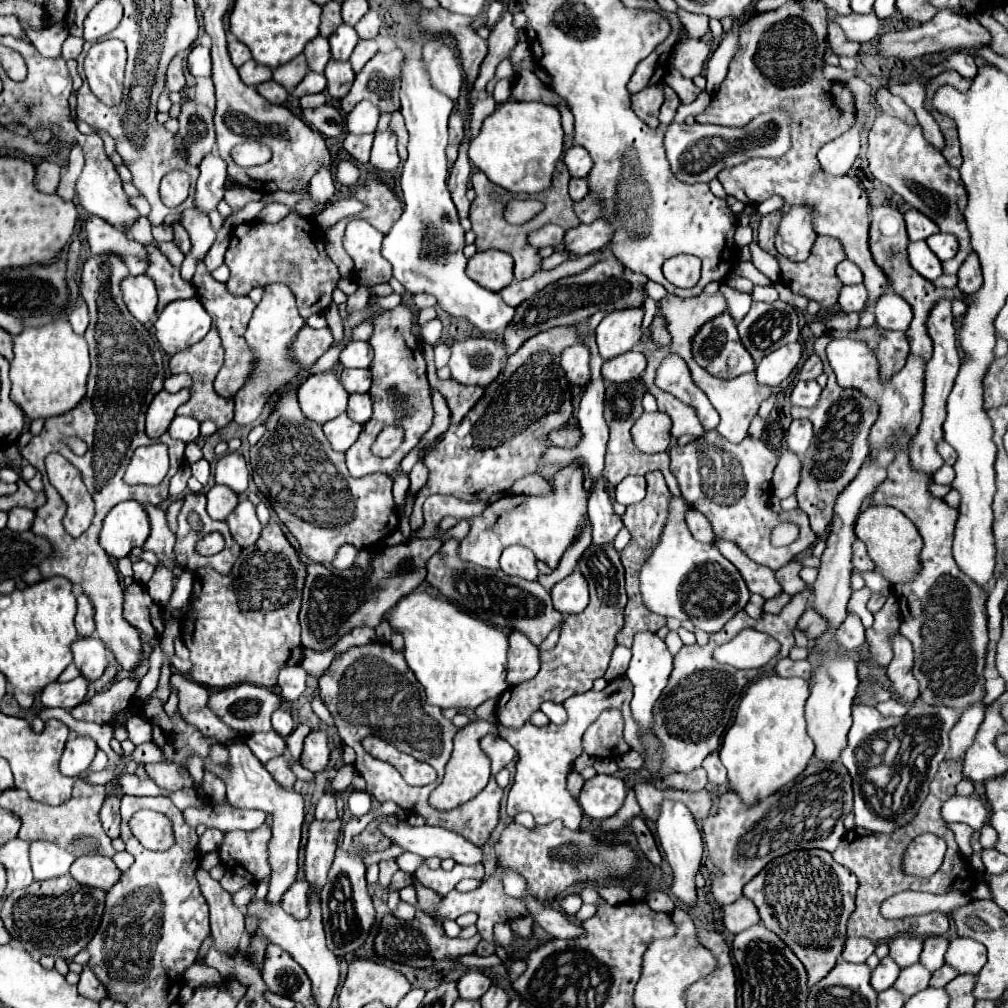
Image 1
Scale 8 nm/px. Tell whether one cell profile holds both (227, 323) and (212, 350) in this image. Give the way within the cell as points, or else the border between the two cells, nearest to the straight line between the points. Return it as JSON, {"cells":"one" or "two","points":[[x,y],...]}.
{"cells":"two","points":[[213,326],[217,327],[220,339],[222,339],[222,347],[224,347],[224,365],[222,365],[222,369],[220,369],[213,384],[216,390]]}

